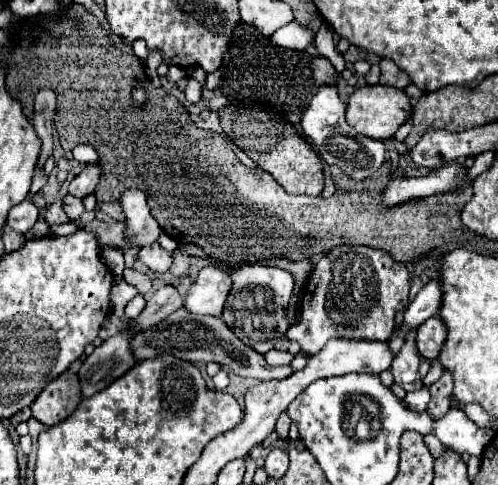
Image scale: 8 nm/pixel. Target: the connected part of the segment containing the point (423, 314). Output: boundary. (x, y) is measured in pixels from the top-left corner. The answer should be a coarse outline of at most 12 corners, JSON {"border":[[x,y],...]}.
{"border":[[432,280],[416,294],[396,330],[412,328],[438,312],[442,292]]}

